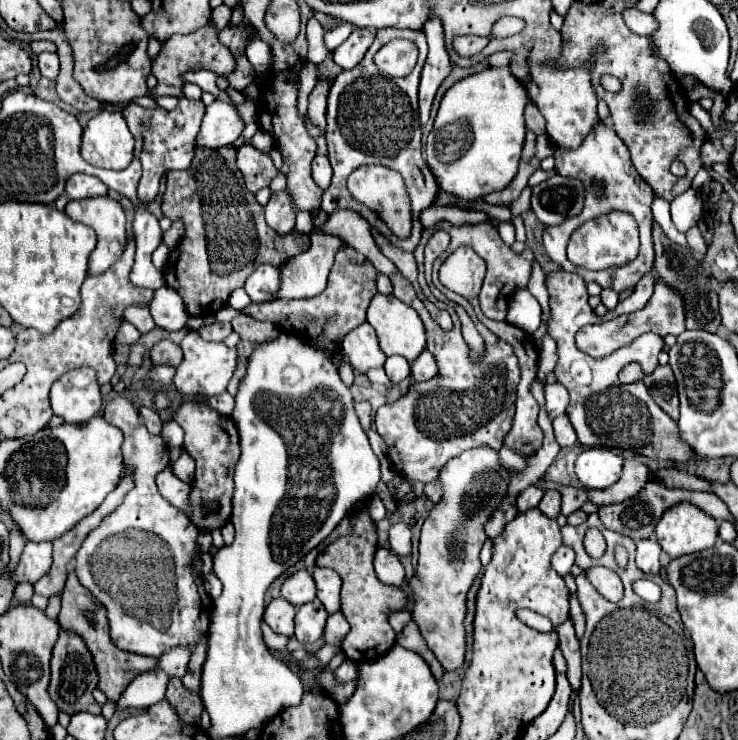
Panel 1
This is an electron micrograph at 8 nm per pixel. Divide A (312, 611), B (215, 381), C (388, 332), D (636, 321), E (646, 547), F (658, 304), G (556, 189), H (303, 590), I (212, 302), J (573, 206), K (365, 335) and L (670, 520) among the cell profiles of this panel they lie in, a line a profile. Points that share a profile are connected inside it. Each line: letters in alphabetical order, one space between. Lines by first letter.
A
B
C
D F
E
G J
H
I
K
L

